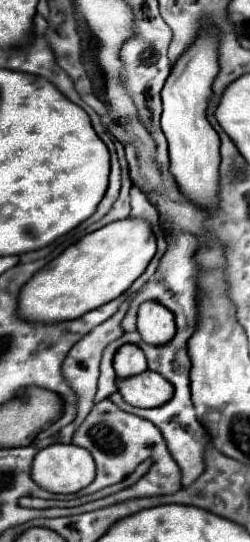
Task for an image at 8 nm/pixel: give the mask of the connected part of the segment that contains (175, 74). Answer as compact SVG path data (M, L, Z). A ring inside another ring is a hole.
M201 31L197 41L173 65L171 75L161 91L161 127L169 141L169 171L177 181L179 191L203 211L215 211L219 205L219 135L205 117L211 97L211 83L215 79L215 73L219 73L215 39L217 37L213 31Z

